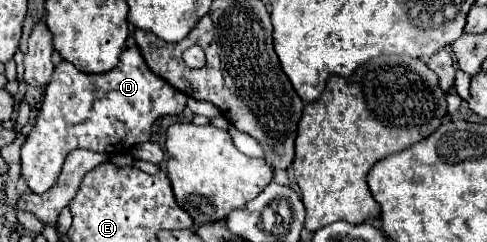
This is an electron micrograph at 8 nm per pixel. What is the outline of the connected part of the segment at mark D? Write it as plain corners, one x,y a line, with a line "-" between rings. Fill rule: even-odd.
136,46
126,48
114,70
104,74
80,72
74,64
62,60
52,82
44,90
42,108
32,132
22,146
22,176
32,192
46,192
58,178
64,158
76,148
88,148
102,154
128,152
132,146
150,140
150,126
166,114
178,114
186,108
188,96
146,68

